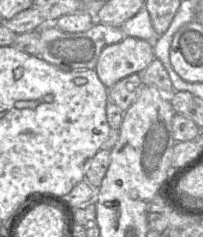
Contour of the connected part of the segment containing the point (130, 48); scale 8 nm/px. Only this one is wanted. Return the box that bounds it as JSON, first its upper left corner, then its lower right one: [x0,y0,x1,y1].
[94,37,154,88]

